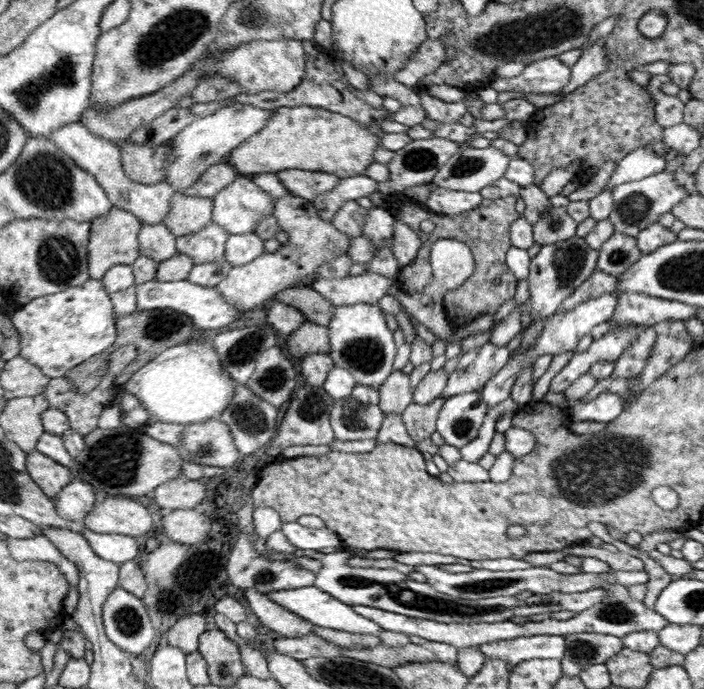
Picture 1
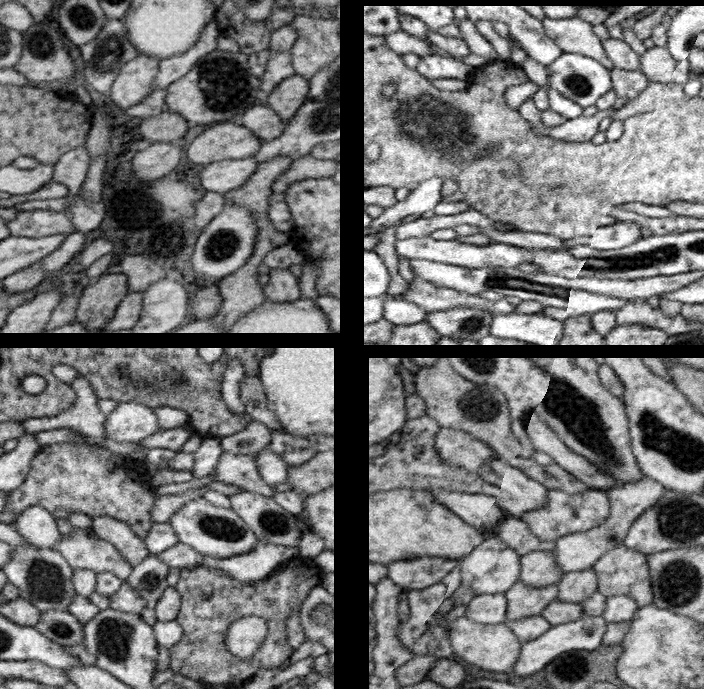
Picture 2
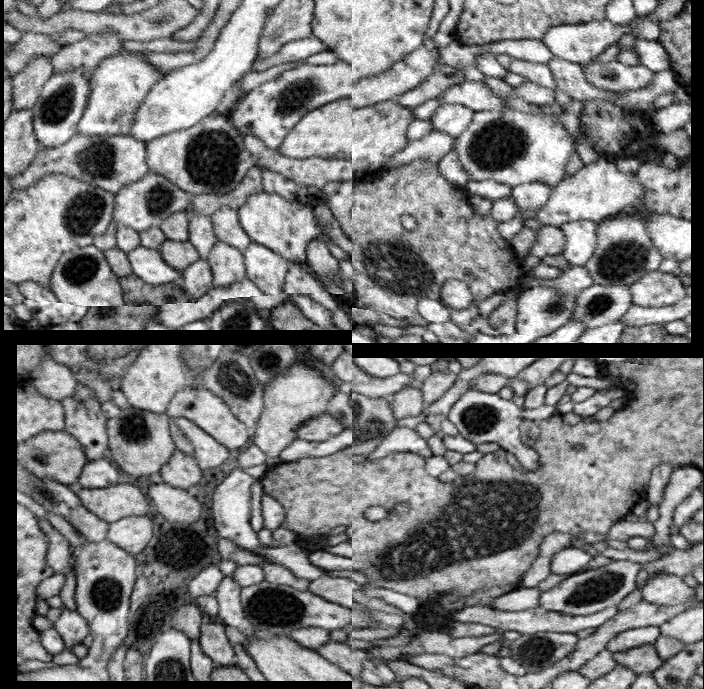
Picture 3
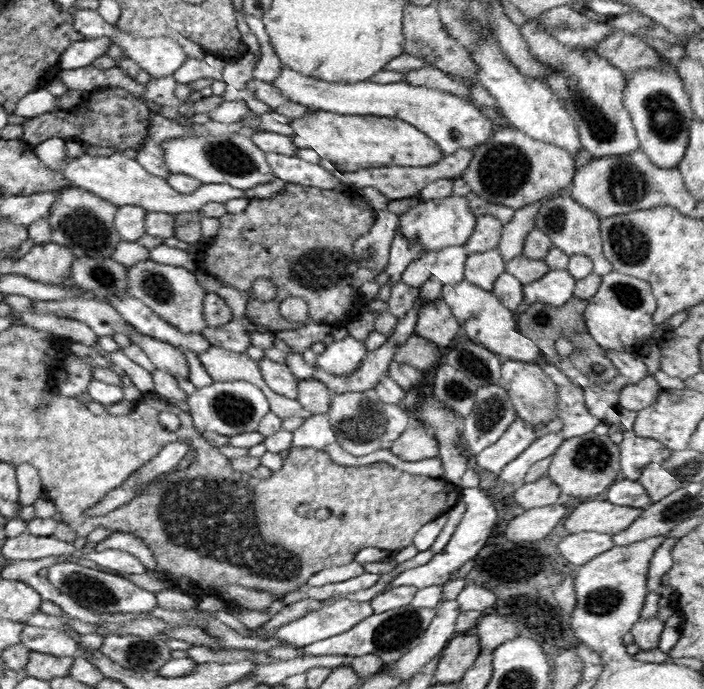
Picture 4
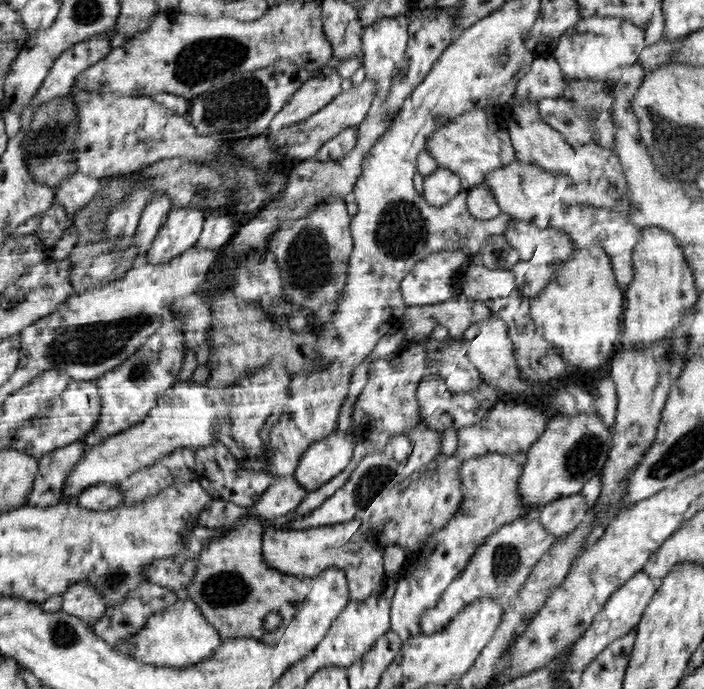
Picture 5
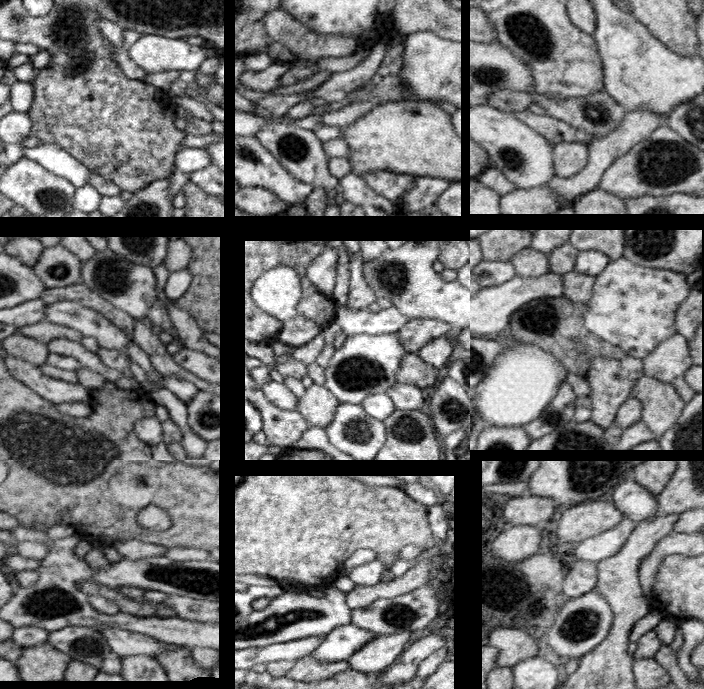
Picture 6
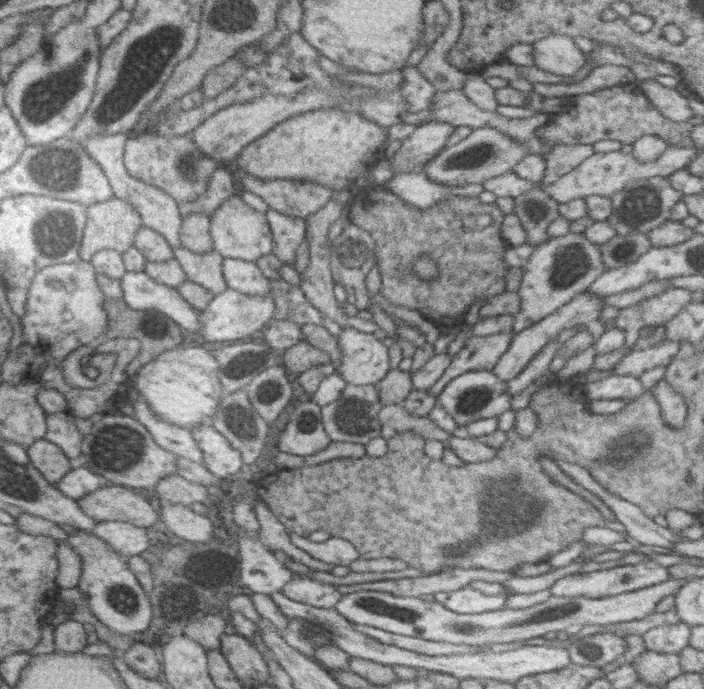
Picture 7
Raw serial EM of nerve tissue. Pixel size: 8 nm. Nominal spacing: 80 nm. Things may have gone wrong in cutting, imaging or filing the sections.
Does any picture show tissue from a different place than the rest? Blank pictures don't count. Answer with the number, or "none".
5

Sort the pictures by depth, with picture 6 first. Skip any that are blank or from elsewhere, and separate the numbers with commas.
6, 1, 2, 7, 4, 3

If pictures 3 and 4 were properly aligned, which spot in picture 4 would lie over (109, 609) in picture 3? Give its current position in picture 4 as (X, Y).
(602, 612)

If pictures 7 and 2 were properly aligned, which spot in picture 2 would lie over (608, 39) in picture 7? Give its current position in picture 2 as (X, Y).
(73, 400)

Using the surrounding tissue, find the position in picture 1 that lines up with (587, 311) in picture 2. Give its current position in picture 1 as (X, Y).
(482, 657)

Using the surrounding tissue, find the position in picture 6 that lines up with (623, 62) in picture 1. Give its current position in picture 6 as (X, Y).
(71, 41)

